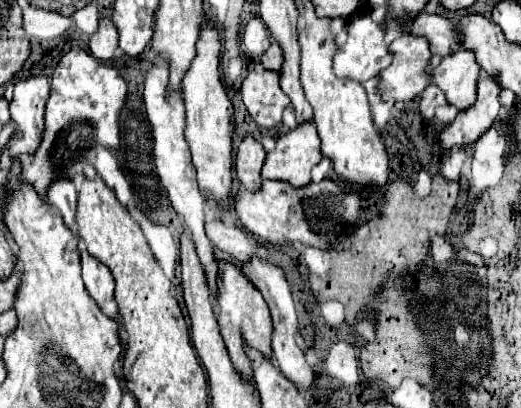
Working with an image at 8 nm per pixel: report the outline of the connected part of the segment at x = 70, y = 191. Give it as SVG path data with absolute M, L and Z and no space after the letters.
M55 180L49 186L47 200L59 210L65 224L71 228L75 226L75 214L77 214L77 190L71 180Z

